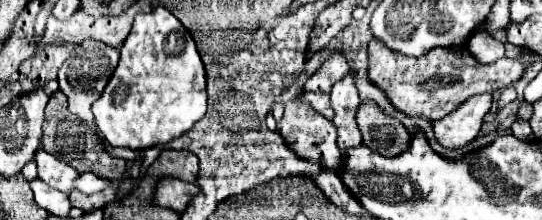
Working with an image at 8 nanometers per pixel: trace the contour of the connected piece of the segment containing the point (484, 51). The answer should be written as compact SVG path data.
M488 31L472 35L468 39L468 49L480 63L490 63L504 57L504 43L494 39Z

